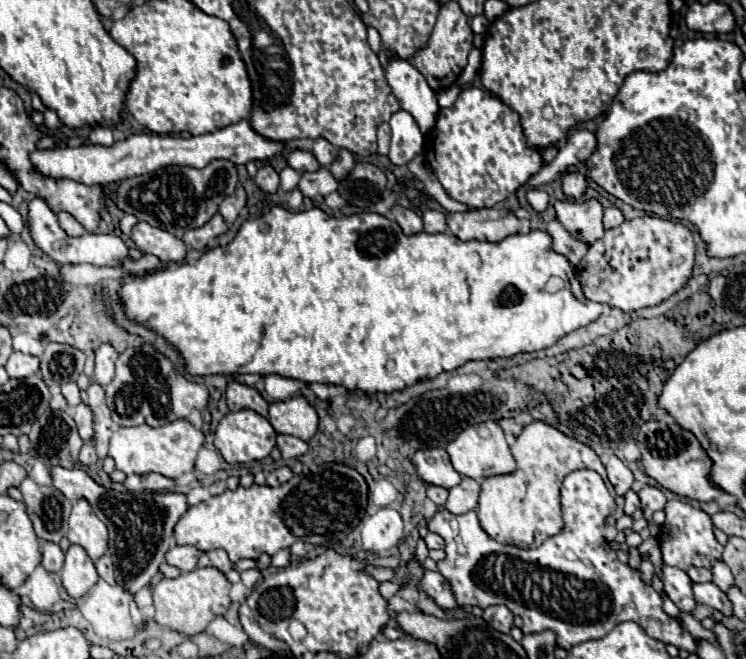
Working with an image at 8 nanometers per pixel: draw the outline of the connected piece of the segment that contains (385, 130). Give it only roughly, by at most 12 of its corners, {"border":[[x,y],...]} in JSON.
{"border":[[387,123],[377,129],[377,153],[387,155],[391,129]]}

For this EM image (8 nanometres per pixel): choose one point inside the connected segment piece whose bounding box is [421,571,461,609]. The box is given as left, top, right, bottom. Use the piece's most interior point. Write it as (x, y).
(433, 583)

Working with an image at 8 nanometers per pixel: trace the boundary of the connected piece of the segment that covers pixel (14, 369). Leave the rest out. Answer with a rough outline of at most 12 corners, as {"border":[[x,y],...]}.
{"border":[[13,353],[5,365],[9,377],[31,377],[39,359]]}

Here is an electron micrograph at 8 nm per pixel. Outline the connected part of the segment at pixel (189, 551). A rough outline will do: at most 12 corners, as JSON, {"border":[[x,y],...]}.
{"border":[[191,545],[173,547],[165,555],[167,563],[193,571],[199,551]]}

